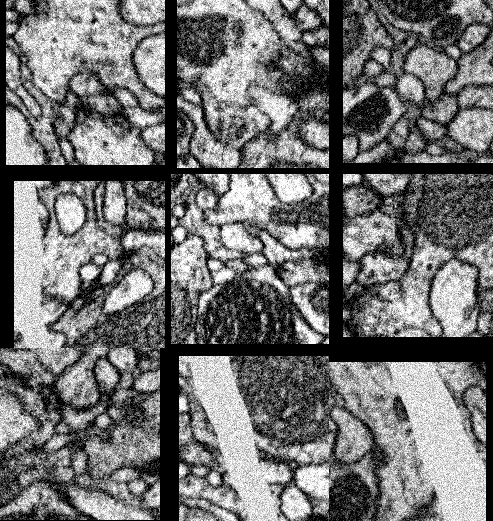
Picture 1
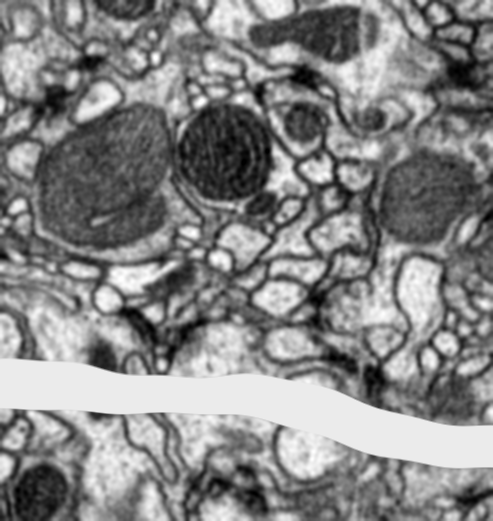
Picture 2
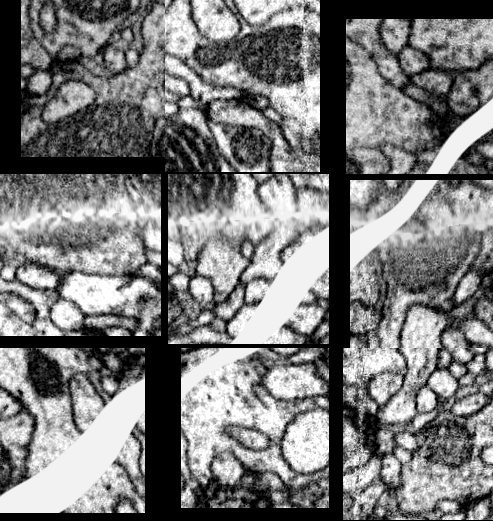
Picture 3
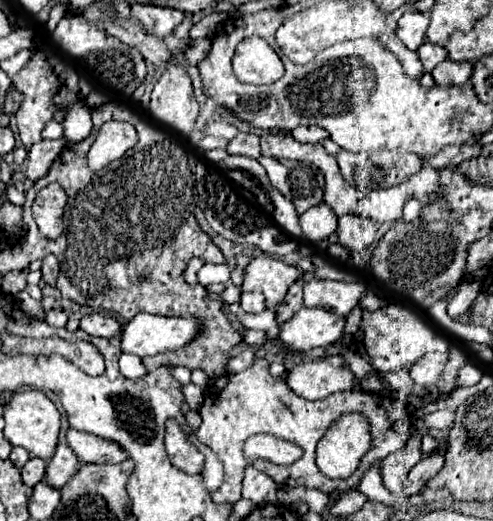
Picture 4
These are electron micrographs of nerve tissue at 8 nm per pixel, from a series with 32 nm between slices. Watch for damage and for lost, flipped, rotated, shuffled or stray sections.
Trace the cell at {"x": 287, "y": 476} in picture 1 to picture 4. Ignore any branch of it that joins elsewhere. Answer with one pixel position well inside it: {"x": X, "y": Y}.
{"x": 98, "y": 325}

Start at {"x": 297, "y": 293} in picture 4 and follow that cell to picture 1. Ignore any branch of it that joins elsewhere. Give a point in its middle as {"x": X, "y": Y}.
{"x": 441, "y": 112}

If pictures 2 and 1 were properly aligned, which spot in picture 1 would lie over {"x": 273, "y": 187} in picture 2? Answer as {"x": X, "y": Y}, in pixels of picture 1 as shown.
{"x": 457, "y": 12}

